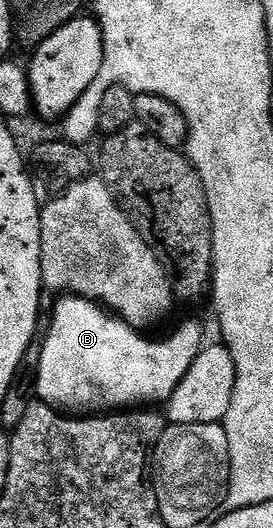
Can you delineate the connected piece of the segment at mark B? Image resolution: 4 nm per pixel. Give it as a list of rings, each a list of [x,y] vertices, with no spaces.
[[[61,297],[56,301],[57,308],[53,311],[53,320],[45,335],[41,356],[37,359],[36,395],[40,402],[54,411],[73,417],[93,417],[98,413],[117,413],[122,409],[145,409],[157,405],[153,403],[164,404],[173,395],[179,381],[187,377],[187,369],[191,369],[197,354],[203,350],[201,327],[193,319],[179,324],[166,339],[148,339],[145,336],[148,334],[130,327],[90,299]]]

